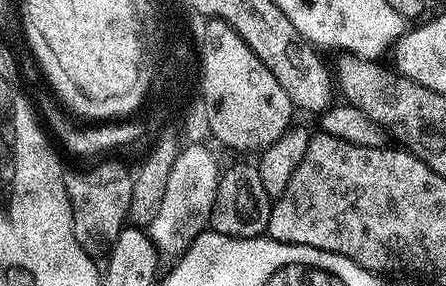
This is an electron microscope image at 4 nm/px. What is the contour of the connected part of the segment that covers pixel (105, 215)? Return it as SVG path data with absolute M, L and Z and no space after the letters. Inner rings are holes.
M107 161L88 173L71 173L64 176L63 182L69 195L71 214L73 215L73 235L86 253L106 254L128 224L129 203L133 195L132 170Z

